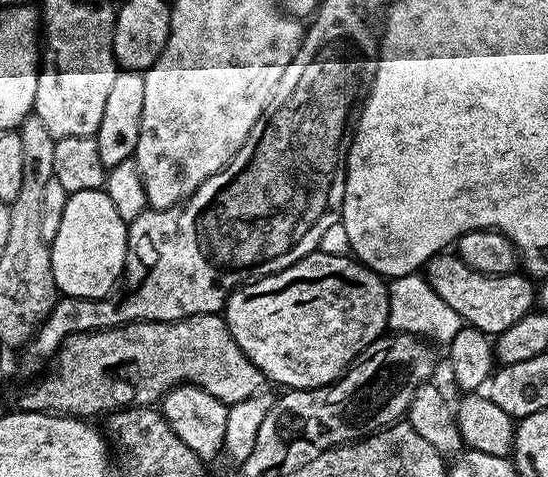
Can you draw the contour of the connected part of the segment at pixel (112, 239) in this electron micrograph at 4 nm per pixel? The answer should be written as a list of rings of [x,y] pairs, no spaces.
[[[106,189],[68,194],[57,236],[49,243],[56,291],[68,298],[105,298],[112,293],[123,277],[127,228]]]

